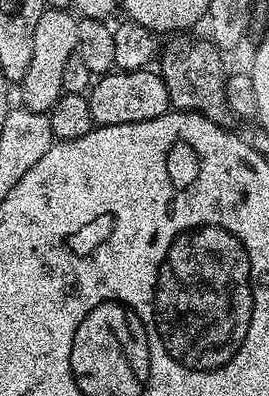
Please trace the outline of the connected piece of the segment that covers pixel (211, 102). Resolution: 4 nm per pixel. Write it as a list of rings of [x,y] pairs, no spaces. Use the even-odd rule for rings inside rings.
[[[184,35],[179,37],[167,40],[170,41],[167,45],[165,42],[158,61],[158,71],[168,88],[171,106],[179,112],[200,113],[222,128],[233,126],[236,118],[228,105],[228,71],[224,69],[221,50],[205,38],[186,39],[184,37],[187,36]]]

